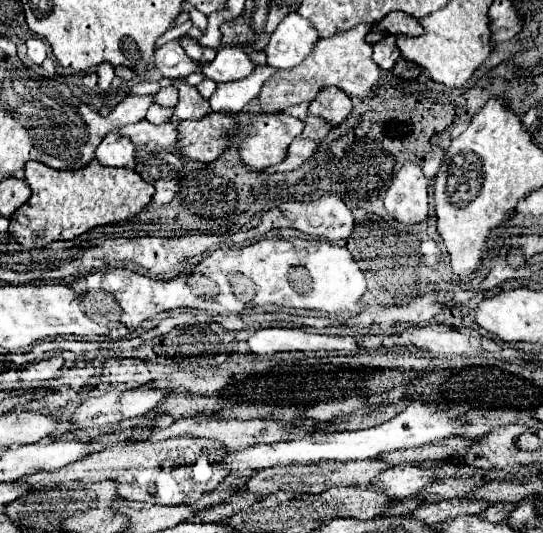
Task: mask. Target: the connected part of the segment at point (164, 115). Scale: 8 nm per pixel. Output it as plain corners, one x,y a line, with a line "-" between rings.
153,103
153,107
149,107
149,111
147,111
147,117
145,117
145,119
147,119
149,123
161,125
161,123
167,123
167,121
169,121
171,113
173,113
173,109
167,109
167,107
161,107
161,105

